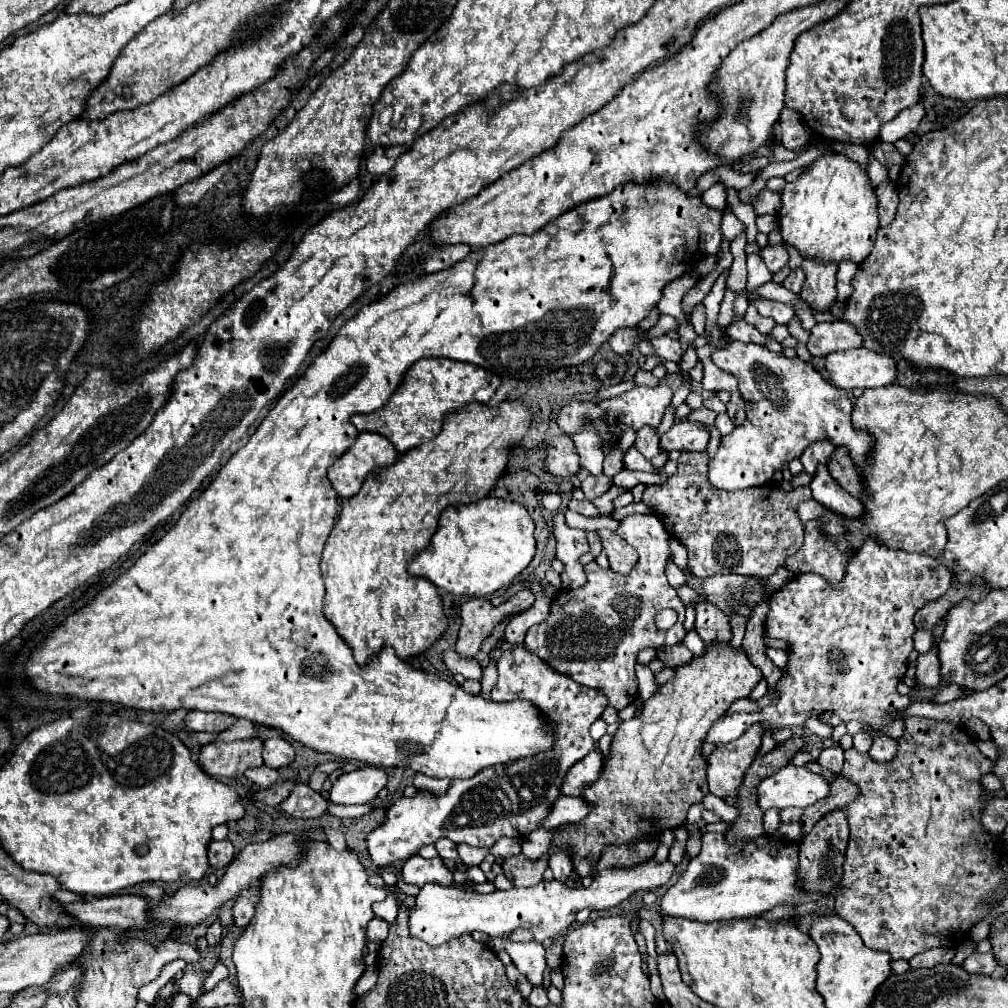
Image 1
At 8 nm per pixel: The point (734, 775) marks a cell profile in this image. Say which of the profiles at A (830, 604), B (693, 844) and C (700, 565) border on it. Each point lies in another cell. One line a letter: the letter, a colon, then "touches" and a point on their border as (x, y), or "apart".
A: touches (741, 734)
B: apart
C: apart

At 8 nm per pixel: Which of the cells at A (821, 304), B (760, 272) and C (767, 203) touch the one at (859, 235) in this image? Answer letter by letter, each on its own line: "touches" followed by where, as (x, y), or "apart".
A: touches (821, 261)
B: apart
C: touches (781, 205)

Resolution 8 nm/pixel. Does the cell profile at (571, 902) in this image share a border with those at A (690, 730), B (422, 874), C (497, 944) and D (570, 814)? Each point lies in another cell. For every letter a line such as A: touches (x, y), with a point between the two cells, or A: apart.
A: touches (529, 886)
B: touches (437, 883)
C: touches (495, 936)
D: apart

